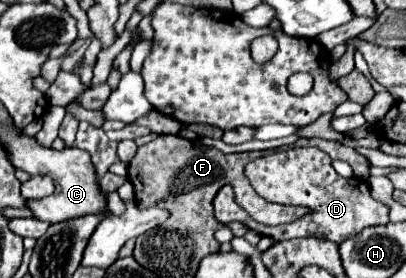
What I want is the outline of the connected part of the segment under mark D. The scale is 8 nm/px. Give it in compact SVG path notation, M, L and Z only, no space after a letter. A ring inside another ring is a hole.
M292 147L286 151L278 151L272 155L264 155L252 163L246 165L246 177L250 179L250 185L254 191L272 203L282 205L304 205L310 207L312 213L306 217L290 223L290 225L278 225L268 227L258 221L254 221L234 199L232 187L222 187L214 199L214 213L220 223L240 221L246 223L250 229L258 231L260 235L274 237L276 241L294 239L294 237L326 237L334 243L342 243L354 235L358 235L362 229L372 225L386 225L388 219L388 207L380 201L376 201L370 195L370 187L366 181L356 177L340 177L332 165L330 157L320 151L318 147Z

